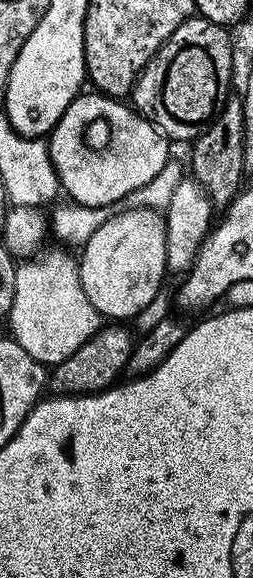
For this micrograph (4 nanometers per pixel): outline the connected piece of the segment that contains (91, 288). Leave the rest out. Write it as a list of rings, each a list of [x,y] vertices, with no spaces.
[[[125,208],[125,213],[113,212],[90,239],[82,246],[78,260],[82,289],[90,303],[104,319],[128,319],[136,317],[160,293],[160,284],[166,274],[166,231],[163,216],[155,209]]]

